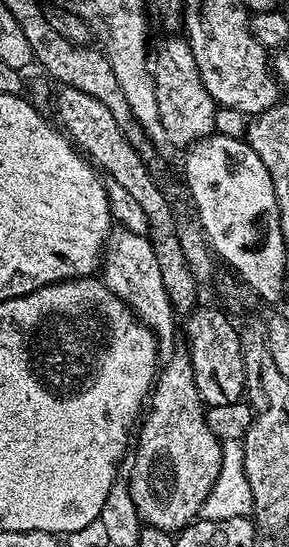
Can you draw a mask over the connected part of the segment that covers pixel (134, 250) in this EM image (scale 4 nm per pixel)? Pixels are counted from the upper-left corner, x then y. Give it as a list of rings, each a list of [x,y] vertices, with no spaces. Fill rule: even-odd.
[[[121,229],[112,236],[111,250],[107,255],[109,276],[107,282],[119,295],[123,296],[130,308],[157,336],[162,348],[173,343],[173,315],[175,308],[169,300],[169,290],[163,285],[163,272],[159,269],[159,257],[155,257],[152,238],[148,234]],[[113,247],[113,252],[112,251]],[[110,254],[110,255],[109,255]]]

